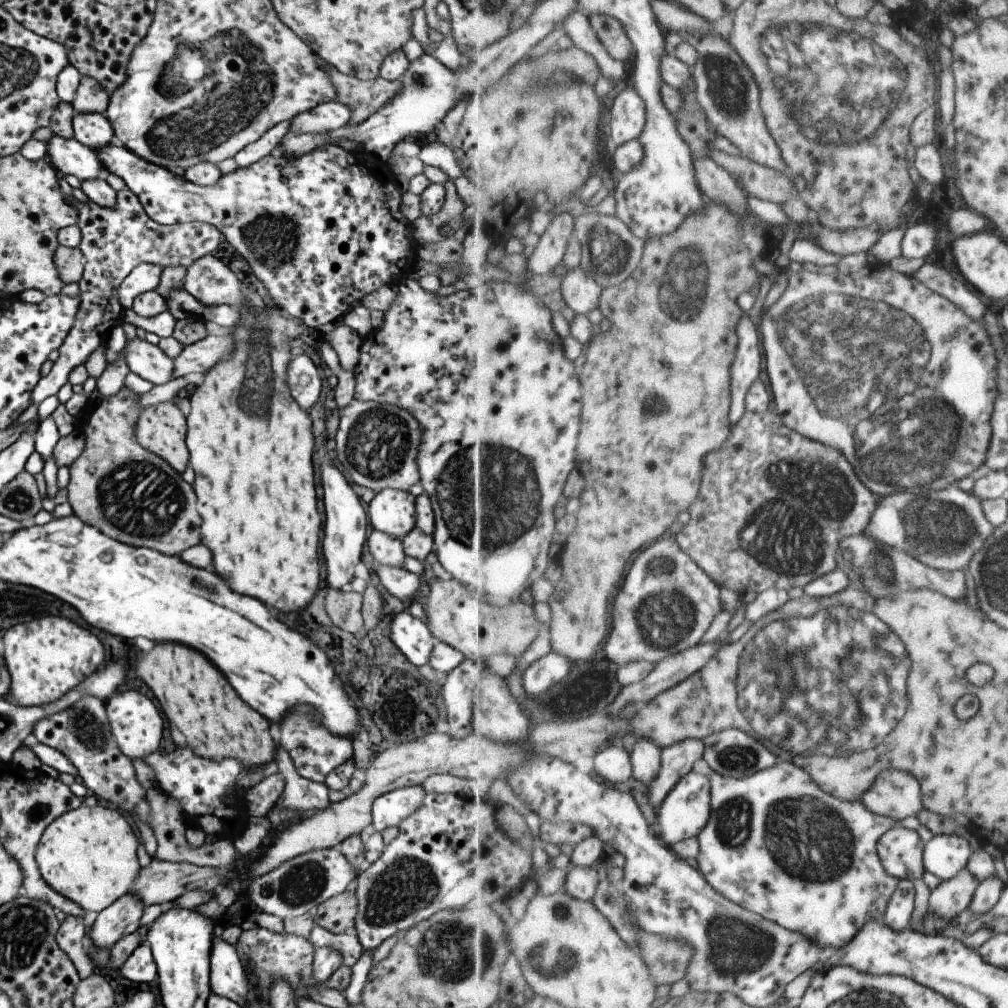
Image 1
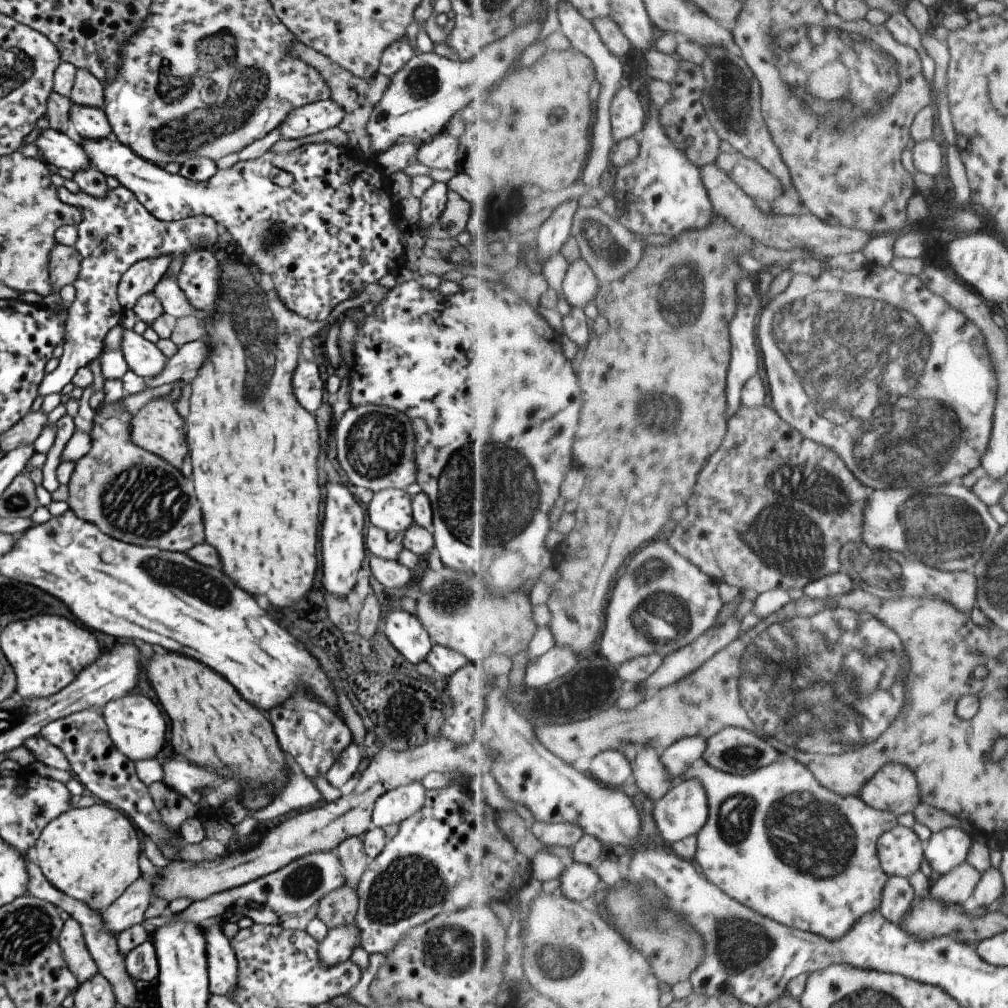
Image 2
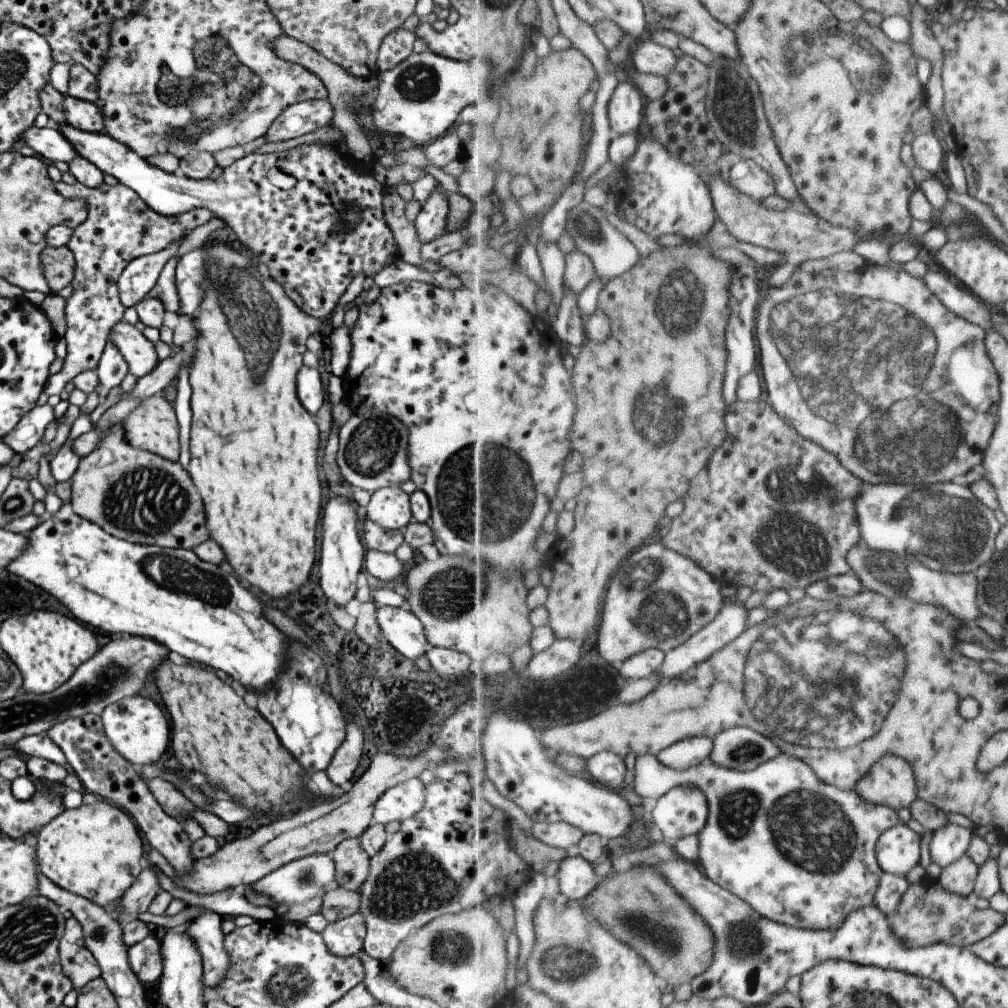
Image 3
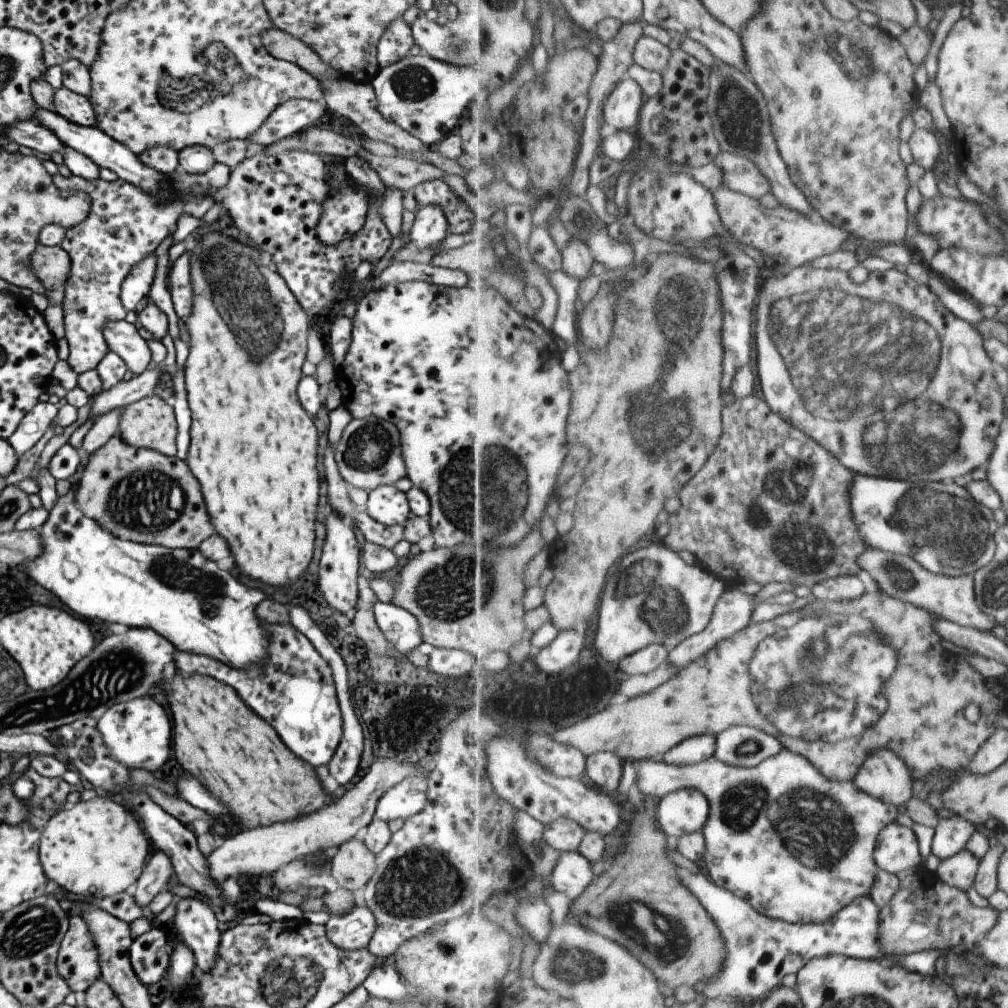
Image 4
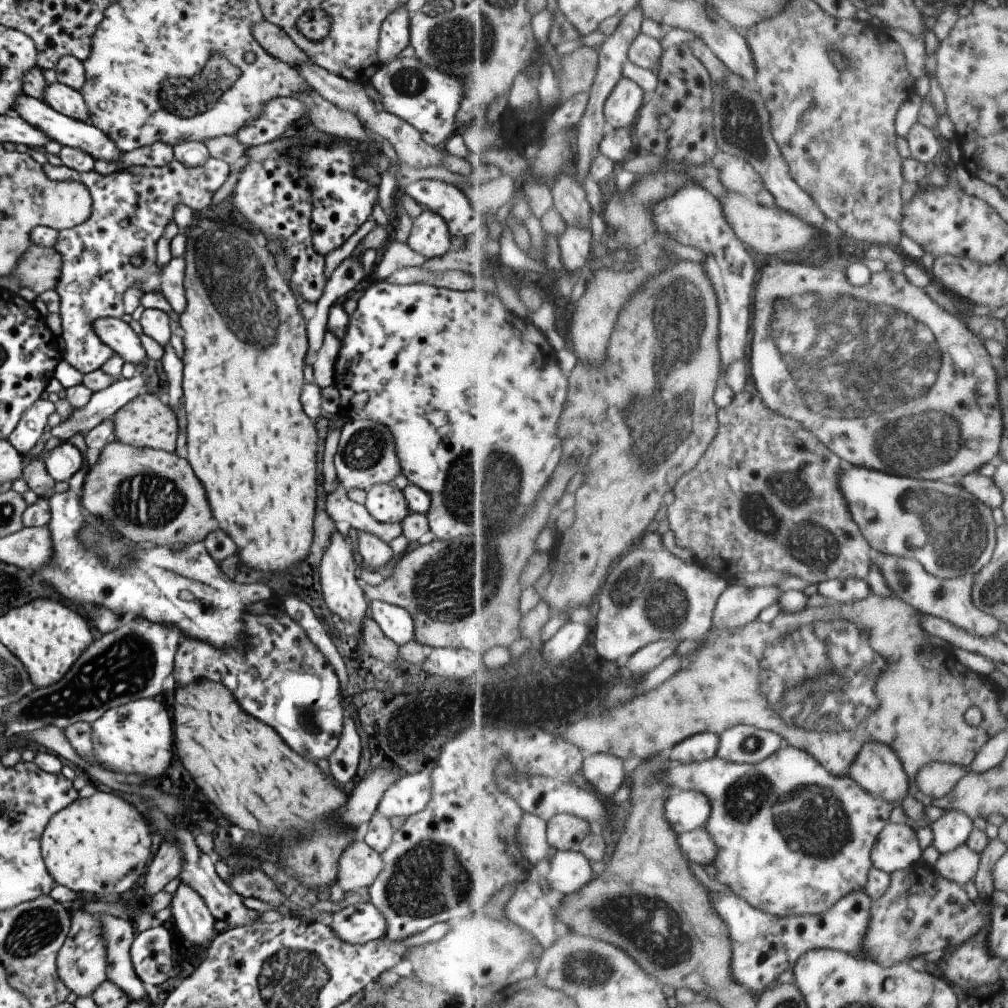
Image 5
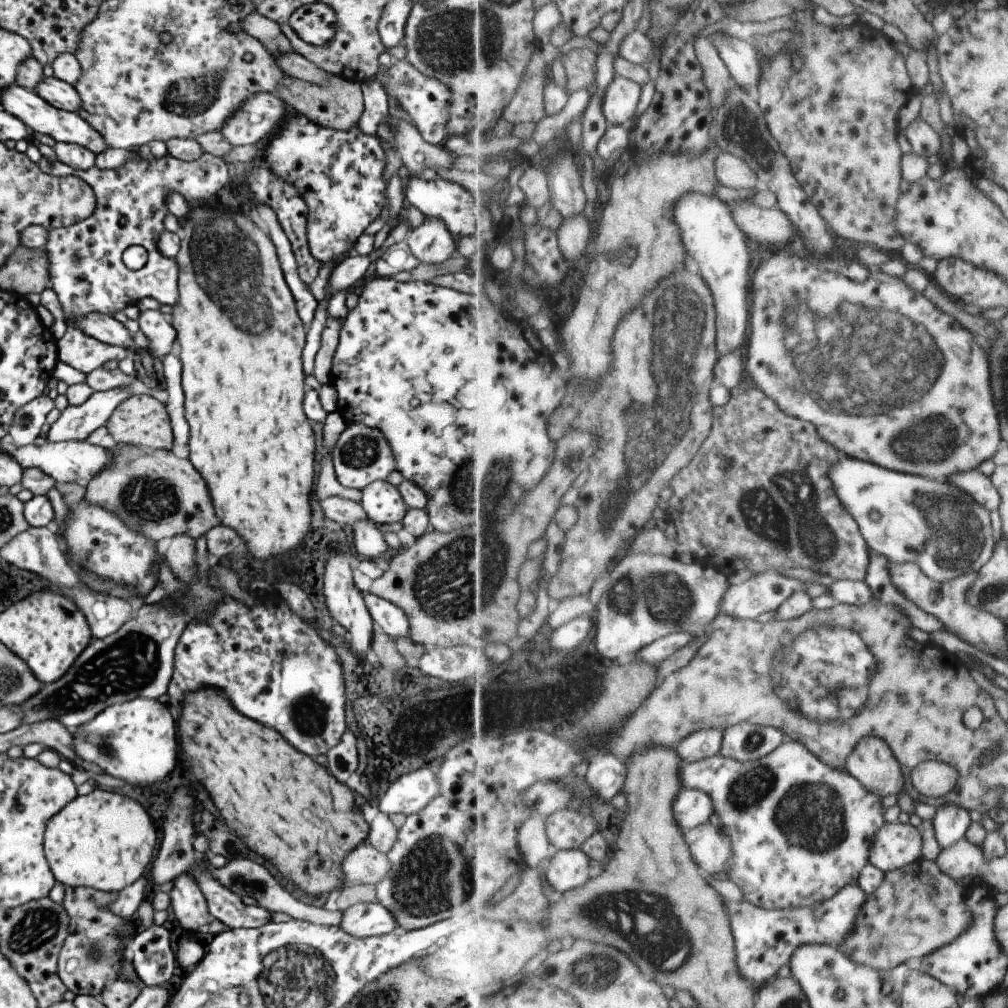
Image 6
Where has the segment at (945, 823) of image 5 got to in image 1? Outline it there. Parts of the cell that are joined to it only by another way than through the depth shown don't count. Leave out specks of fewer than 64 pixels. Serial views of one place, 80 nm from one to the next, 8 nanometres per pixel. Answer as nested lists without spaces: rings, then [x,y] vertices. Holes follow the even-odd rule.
[[[957,833],[934,835],[924,845],[924,865],[927,871],[946,881],[968,866],[973,853],[972,843]]]

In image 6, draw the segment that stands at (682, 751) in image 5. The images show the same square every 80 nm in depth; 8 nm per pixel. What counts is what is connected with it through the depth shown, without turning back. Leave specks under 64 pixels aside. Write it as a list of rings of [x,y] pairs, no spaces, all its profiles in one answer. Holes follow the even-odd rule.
[[[715,728],[701,730],[677,746],[683,763],[695,763],[716,756],[722,750],[724,734]]]

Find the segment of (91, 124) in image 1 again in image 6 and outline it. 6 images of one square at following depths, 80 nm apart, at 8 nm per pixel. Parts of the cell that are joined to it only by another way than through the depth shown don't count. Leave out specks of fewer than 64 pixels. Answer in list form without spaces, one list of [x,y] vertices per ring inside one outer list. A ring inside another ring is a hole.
[[[41,76],[41,80],[35,86],[34,94],[57,110],[77,114],[77,110],[81,106],[81,100],[72,86],[53,76],[51,78]]]

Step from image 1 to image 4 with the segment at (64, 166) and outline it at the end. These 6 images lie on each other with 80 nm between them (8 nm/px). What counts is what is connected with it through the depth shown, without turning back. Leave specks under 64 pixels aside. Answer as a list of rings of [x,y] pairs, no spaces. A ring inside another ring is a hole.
[[[35,118],[31,120],[21,120],[21,122],[13,122],[13,126],[9,126],[9,130],[5,130],[5,138],[8,142],[15,142],[19,146],[24,146],[33,150],[36,156],[49,158],[54,152],[63,156],[63,142],[57,139],[57,136],[47,130],[45,126],[40,126]]]

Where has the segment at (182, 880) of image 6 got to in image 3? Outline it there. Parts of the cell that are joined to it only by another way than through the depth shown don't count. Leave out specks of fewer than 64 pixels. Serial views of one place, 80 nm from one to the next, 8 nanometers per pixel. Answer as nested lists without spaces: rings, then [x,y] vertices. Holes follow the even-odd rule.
[[[205,909],[191,917],[183,932],[192,940],[202,964],[202,985],[213,988],[221,982],[229,959],[223,948],[223,933],[220,924],[223,918],[216,912]]]

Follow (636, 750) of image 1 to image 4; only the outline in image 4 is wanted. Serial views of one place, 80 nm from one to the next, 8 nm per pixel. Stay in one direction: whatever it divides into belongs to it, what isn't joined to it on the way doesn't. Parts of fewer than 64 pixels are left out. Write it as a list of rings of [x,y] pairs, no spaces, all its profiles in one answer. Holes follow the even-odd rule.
[[[784,749],[777,756],[773,756],[773,758],[761,762],[761,765],[755,766],[755,768],[731,766],[728,763],[721,762],[715,756],[704,762],[687,766],[675,766],[675,764],[663,762],[660,758],[639,760],[637,785],[645,797],[657,796],[657,798],[663,798],[667,794],[672,794],[677,790],[685,788],[698,789],[702,794],[705,794],[712,810],[708,825],[703,830],[707,850],[705,850],[705,859],[702,867],[706,875],[718,886],[724,887],[726,890],[732,891],[735,895],[739,895],[740,898],[747,900],[760,914],[765,914],[769,918],[783,920],[791,924],[819,924],[819,922],[829,922],[841,910],[845,910],[845,906],[851,906],[857,898],[870,896],[873,887],[876,885],[877,874],[881,870],[879,864],[876,862],[876,849],[880,842],[880,835],[884,833],[884,830],[889,825],[895,823],[897,817],[900,816],[899,810],[897,810],[895,805],[885,803],[883,800],[865,794],[864,791],[859,790],[855,786],[853,781],[833,782],[833,779],[829,780],[829,778],[825,778],[805,756],[795,754],[787,749]]]

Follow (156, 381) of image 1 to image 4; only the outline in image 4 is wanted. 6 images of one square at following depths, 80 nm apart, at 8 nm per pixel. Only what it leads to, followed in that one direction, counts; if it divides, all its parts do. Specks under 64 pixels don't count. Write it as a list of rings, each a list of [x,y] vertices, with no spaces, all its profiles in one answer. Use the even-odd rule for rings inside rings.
[[[121,321],[107,322],[103,326],[103,339],[108,350],[115,352],[127,368],[135,376],[147,370],[150,364],[150,352],[146,340],[131,324]]]

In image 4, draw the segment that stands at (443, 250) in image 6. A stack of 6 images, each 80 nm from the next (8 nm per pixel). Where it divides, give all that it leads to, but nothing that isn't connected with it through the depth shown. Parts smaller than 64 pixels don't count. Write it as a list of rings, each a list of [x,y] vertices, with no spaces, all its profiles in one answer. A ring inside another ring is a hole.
[[[427,204],[419,207],[414,215],[415,220],[407,236],[410,247],[415,251],[431,246],[437,248],[449,230],[444,211],[439,206]]]

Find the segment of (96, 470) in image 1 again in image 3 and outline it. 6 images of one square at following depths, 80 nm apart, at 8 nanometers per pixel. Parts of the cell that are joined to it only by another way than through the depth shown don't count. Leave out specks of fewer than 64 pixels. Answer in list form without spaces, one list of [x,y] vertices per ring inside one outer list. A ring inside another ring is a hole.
[[[121,423],[112,425],[97,446],[78,459],[77,468],[71,475],[70,505],[81,518],[130,543],[167,549],[194,549],[210,537],[201,497],[187,472],[179,466],[179,462],[169,462],[169,459],[163,460],[159,455],[133,448],[124,439]]]

